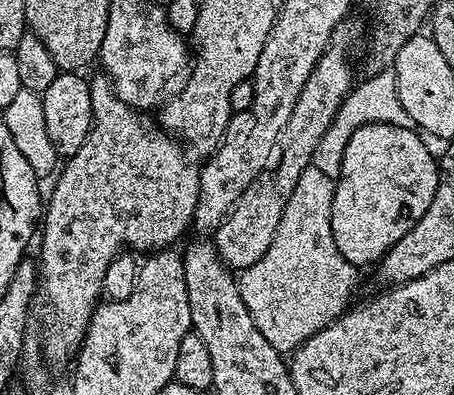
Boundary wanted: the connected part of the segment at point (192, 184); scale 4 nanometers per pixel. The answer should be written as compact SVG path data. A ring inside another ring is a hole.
M97 74L91 77L88 89L92 129L80 149L63 161L55 177L52 197L49 200L47 197L42 212L38 259L38 292L40 296L44 295L45 308L42 356L45 361L50 360L54 364L64 364L67 360L69 363L79 352L90 318L96 305L101 303L100 291L104 288L104 275L112 259L123 248L151 254L175 245L172 243L190 228L194 206L198 206L200 168L191 160L193 157L186 151L185 145L165 132L153 117L151 120L141 109L131 108L122 102L107 76Z

